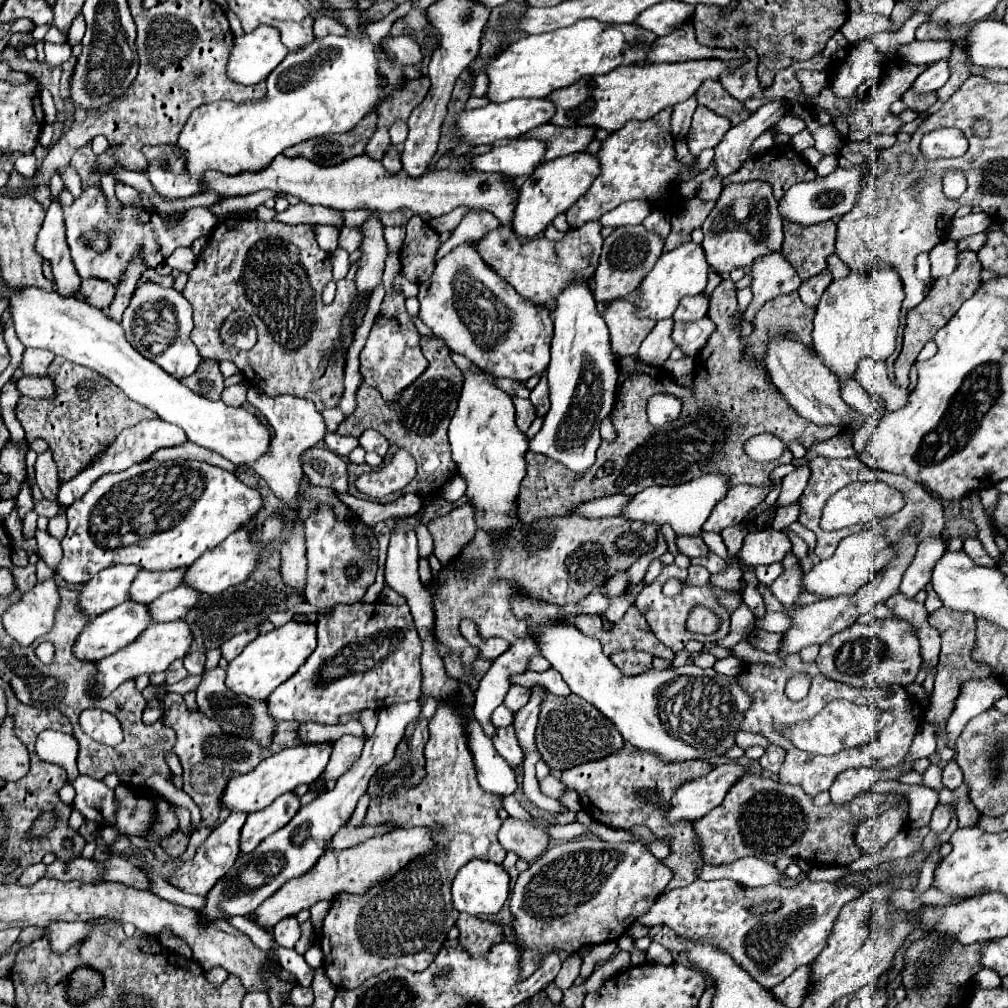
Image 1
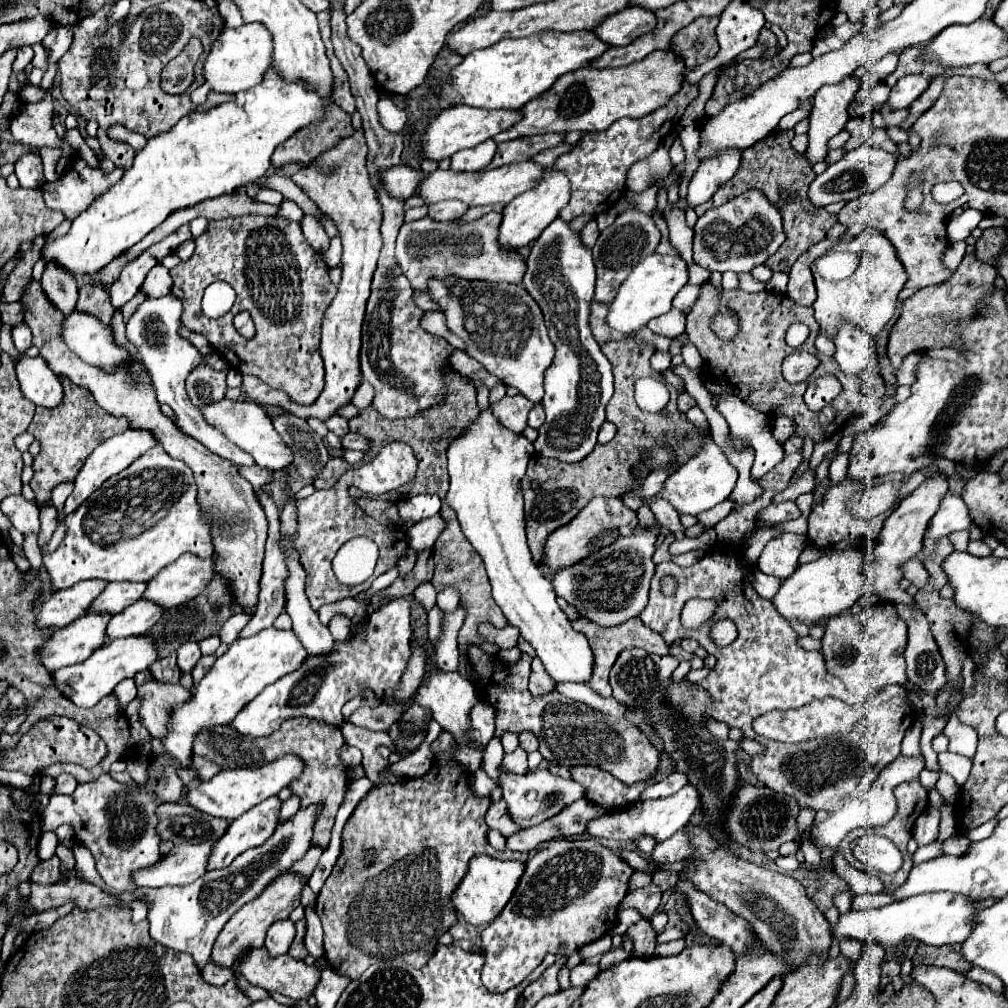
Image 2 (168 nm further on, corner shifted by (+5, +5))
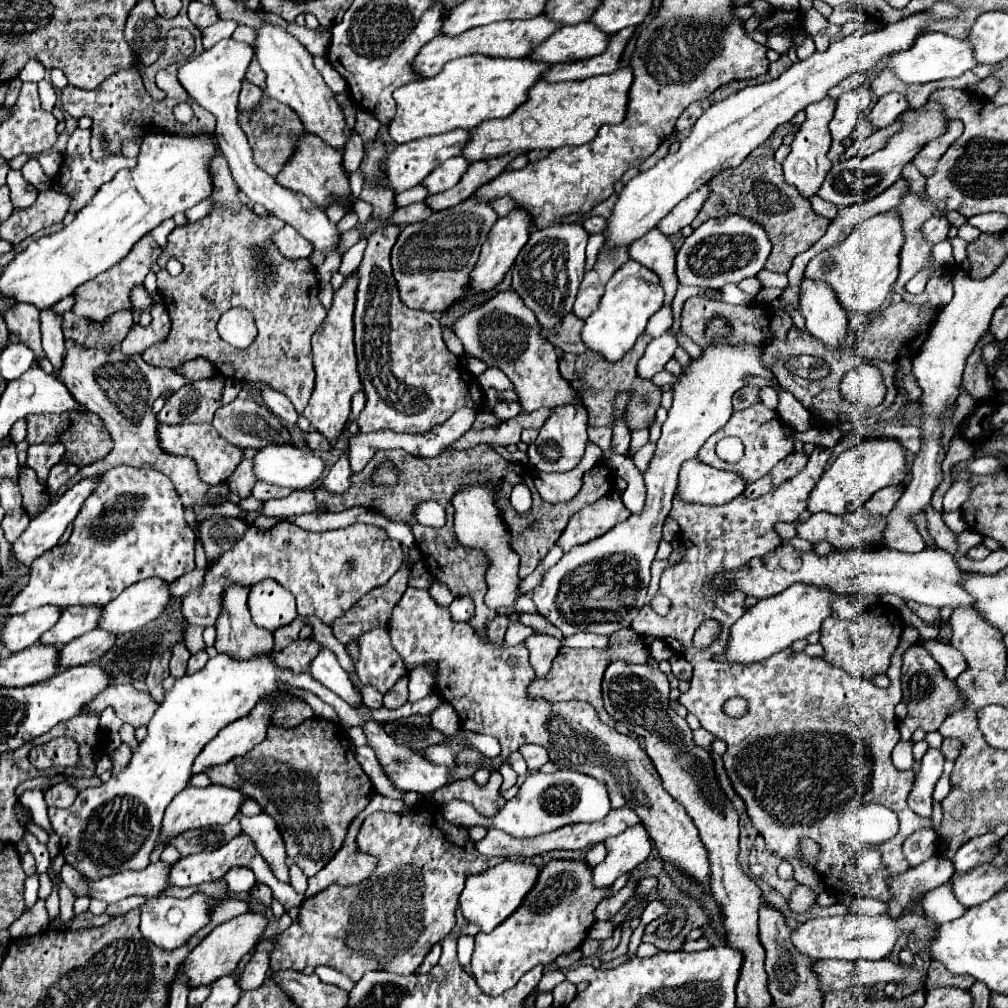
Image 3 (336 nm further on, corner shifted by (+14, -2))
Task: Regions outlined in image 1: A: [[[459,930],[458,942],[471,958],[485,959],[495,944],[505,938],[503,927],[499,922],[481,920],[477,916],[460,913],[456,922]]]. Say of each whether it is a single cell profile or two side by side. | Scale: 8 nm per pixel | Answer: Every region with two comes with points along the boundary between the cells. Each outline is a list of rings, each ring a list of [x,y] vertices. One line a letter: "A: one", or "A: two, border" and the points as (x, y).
A: one

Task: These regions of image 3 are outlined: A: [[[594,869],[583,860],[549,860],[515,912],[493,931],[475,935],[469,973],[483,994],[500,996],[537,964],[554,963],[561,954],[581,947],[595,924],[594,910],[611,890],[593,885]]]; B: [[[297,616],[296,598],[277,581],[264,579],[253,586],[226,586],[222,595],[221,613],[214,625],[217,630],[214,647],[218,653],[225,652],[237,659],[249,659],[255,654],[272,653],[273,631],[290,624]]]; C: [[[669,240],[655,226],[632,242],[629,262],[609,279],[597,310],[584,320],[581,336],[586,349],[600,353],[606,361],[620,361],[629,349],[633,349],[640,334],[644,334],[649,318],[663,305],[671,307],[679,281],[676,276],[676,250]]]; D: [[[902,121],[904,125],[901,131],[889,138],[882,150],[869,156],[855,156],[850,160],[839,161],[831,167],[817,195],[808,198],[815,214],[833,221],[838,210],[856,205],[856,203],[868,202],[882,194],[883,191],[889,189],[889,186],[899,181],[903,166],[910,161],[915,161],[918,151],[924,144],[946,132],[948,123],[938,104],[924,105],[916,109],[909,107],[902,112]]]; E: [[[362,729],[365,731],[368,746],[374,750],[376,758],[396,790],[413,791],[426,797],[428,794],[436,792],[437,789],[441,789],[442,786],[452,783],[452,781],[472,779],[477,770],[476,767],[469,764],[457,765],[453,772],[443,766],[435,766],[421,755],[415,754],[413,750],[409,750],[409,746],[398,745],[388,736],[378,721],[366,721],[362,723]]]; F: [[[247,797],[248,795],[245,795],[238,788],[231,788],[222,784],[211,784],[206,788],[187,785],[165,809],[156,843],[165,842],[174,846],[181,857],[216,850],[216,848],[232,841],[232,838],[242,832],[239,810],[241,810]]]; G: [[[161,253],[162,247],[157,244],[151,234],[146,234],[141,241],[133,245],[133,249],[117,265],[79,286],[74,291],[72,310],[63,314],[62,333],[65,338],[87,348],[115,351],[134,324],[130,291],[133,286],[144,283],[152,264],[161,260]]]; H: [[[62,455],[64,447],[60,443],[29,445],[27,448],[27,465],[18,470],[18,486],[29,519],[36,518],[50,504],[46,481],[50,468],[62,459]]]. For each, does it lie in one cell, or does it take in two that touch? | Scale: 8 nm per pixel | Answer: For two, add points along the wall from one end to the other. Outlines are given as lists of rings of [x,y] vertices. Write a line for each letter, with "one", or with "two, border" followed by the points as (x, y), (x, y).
A: one
B: two, border (250, 586), (246, 604), (251, 620), (258, 627), (268, 629), (272, 633)
C: two, border (630, 259), (632, 258), (642, 265), (649, 267), (657, 275), (664, 290), (664, 304)
D: two, border (817, 195), (829, 202), (840, 208)
E: one
F: two, border (240, 815), (238, 814), (227, 823), (188, 829), (178, 833), (166, 843)
G: two, border (130, 310), (128, 308), (118, 309), (100, 321), (78, 316), (71, 311)
H: two, border (26, 466), (28, 465), (45, 483)

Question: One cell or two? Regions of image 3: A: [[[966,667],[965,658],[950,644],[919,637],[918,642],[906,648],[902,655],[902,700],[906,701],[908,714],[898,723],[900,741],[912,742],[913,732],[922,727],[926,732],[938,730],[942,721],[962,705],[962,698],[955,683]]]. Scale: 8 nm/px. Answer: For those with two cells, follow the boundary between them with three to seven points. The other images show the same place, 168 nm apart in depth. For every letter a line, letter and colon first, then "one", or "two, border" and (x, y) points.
A: two, border (916, 643), (921, 644), (942, 669), (943, 673), (954, 681)

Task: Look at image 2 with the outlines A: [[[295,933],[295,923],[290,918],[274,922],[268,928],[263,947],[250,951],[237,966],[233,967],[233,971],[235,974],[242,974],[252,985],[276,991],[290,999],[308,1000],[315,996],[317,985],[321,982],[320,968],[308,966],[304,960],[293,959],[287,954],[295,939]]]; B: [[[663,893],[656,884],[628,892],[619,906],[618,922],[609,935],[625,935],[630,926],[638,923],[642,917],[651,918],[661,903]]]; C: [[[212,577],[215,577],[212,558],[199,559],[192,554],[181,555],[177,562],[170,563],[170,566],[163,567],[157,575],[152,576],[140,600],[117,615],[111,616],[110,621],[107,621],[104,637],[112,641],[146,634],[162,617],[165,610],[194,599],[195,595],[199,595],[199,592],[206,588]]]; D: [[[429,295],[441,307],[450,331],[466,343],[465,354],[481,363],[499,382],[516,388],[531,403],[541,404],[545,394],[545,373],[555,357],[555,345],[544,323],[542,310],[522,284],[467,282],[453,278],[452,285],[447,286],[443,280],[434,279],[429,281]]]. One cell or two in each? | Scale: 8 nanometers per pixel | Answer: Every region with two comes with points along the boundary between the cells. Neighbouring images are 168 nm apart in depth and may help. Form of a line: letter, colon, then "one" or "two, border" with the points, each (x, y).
A: two, border (263, 946), (266, 953), (271, 957), (286, 954)
B: two, border (619, 910), (632, 907), (642, 916)
C: two, border (141, 598), (151, 601), (164, 610)
D: one

